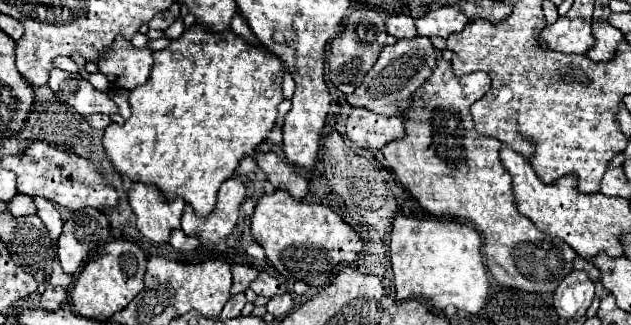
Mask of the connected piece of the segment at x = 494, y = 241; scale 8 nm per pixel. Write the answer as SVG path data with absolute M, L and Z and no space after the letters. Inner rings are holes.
M437 50L437 66L433 68L433 80L427 80L425 86L415 92L413 108L405 110L405 116L407 116L405 138L401 138L399 142L387 144L383 148L383 156L389 168L397 174L399 182L435 218L465 220L475 224L475 228L483 232L483 238L485 238L483 250L487 256L487 266L499 284L507 288L525 290L525 292L553 292L559 286L559 282L573 270L575 252L563 240L539 232L527 216L519 214L515 206L513 178L499 160L499 150L503 142L495 138L485 138L475 132L469 108L489 88L491 88L491 78L487 72L473 72L457 78L451 70L451 64L445 62L441 58L441 52Z

